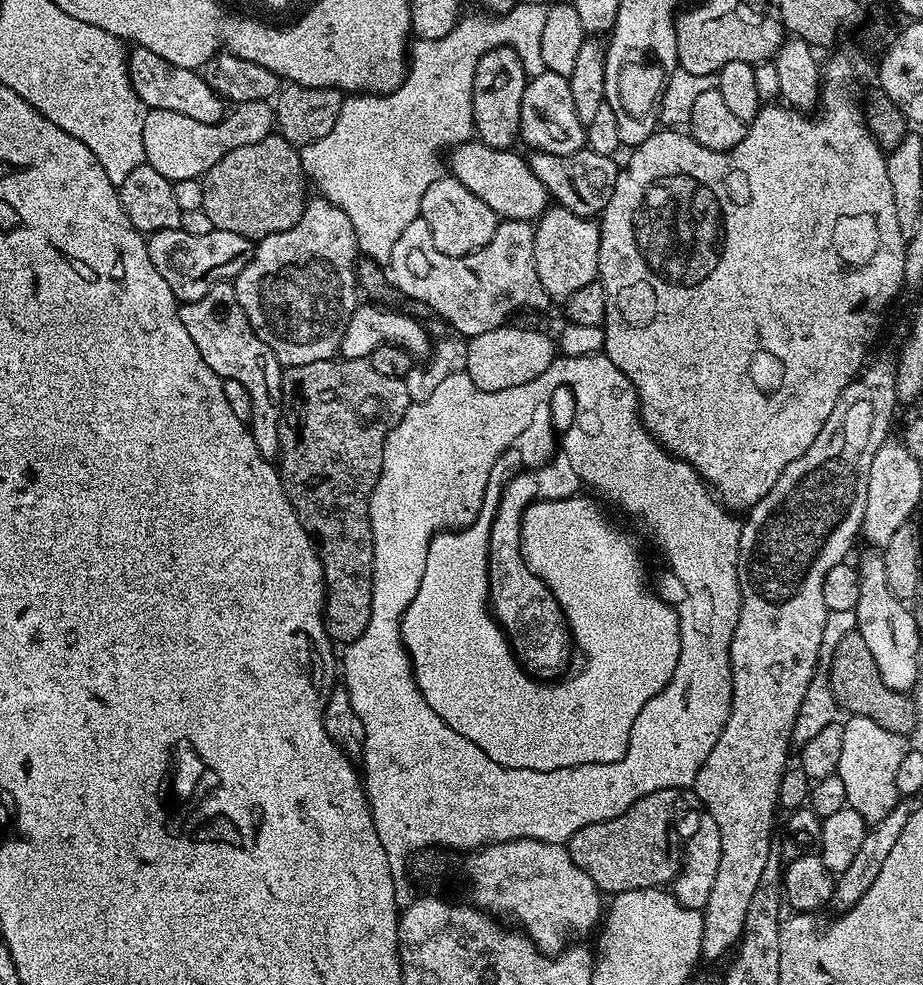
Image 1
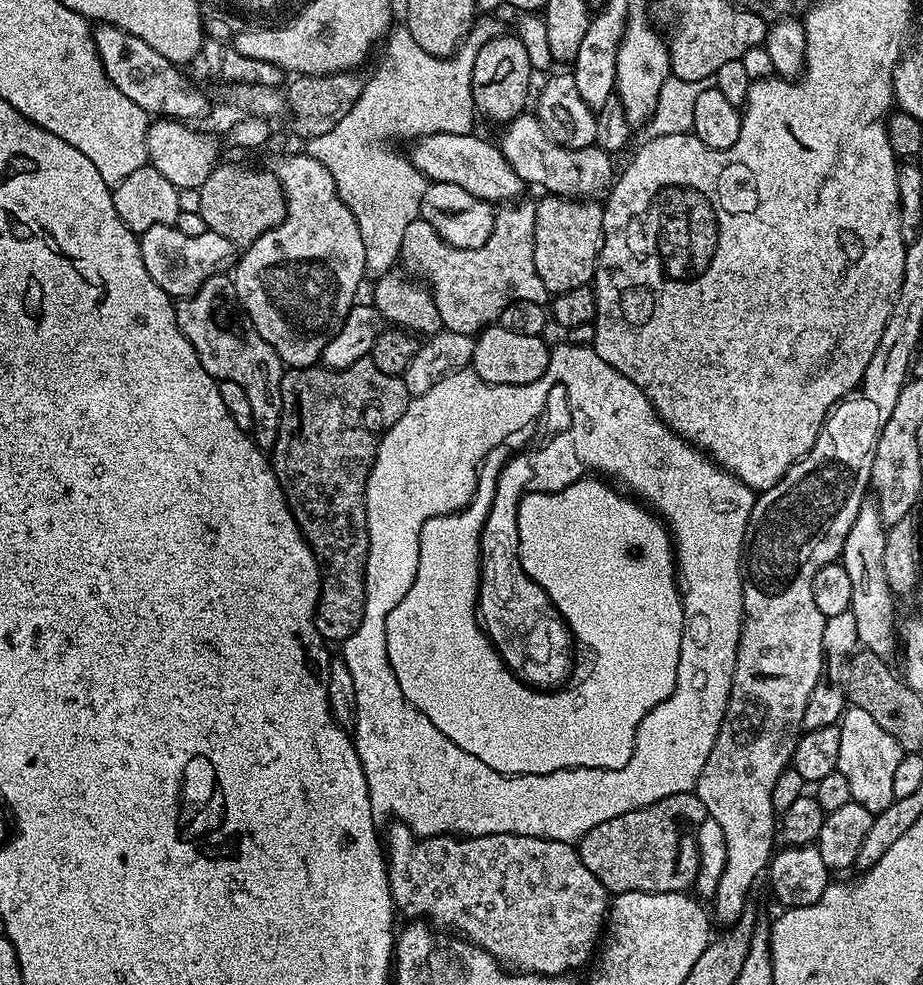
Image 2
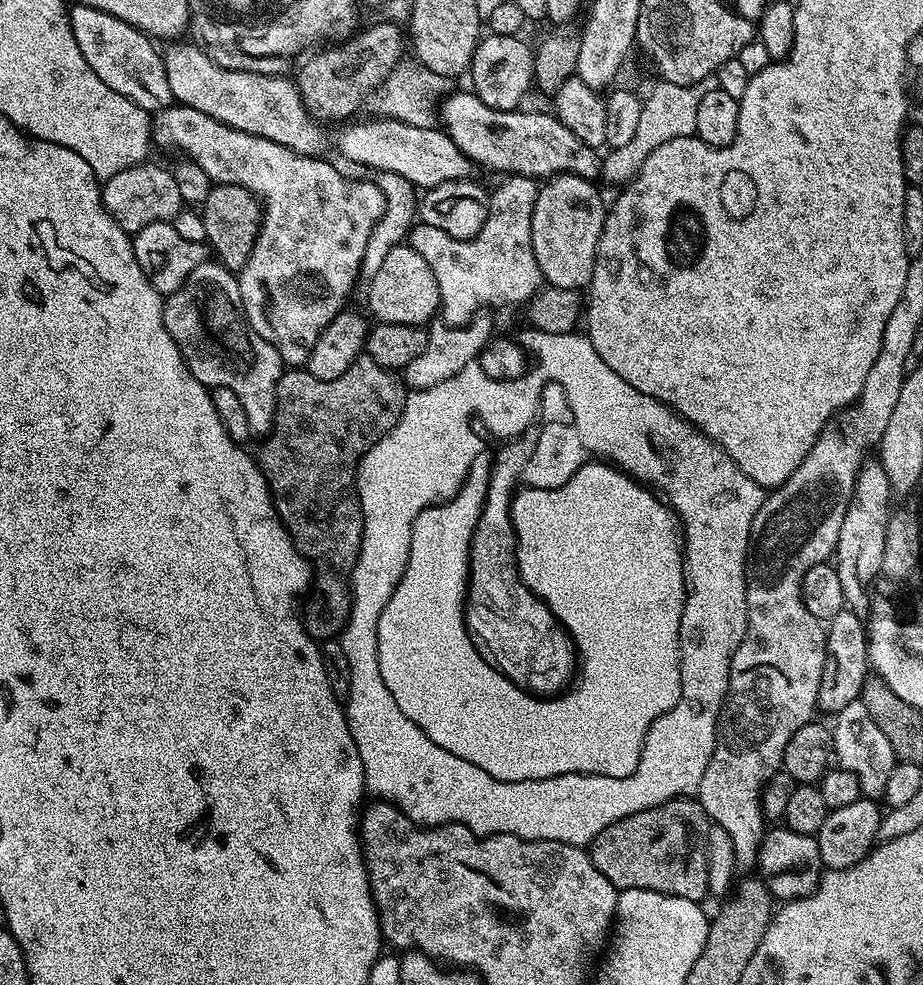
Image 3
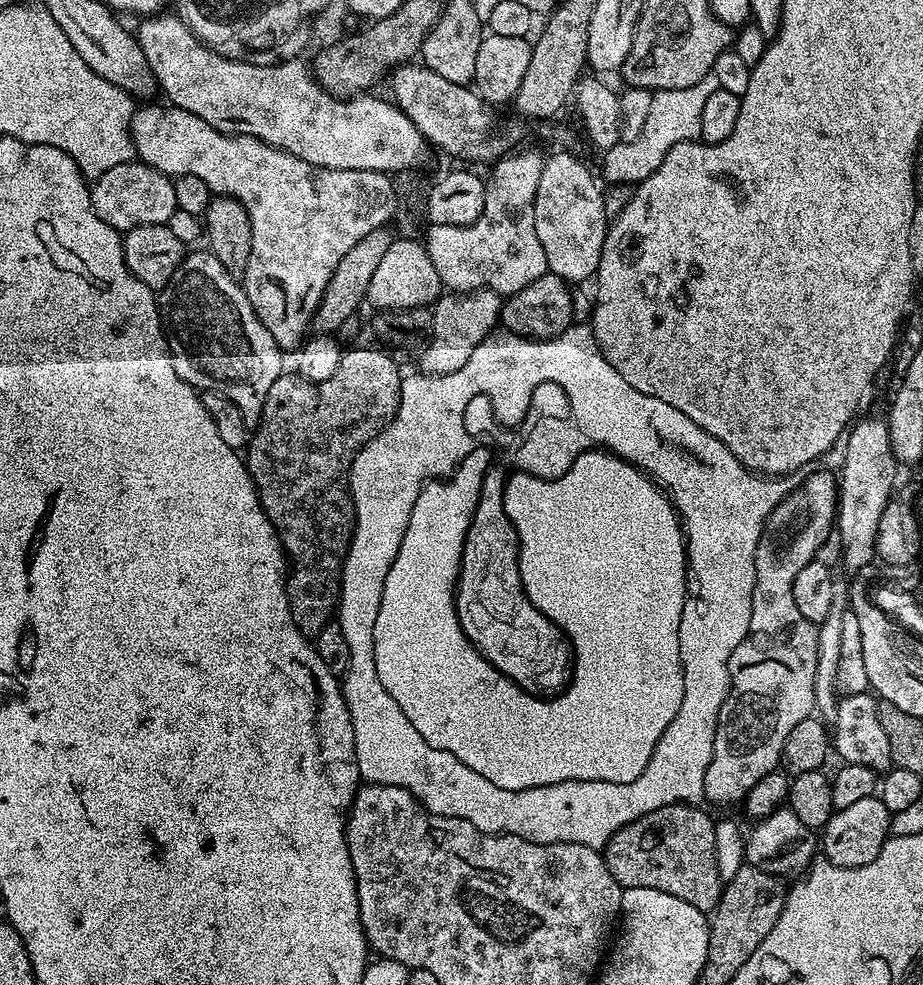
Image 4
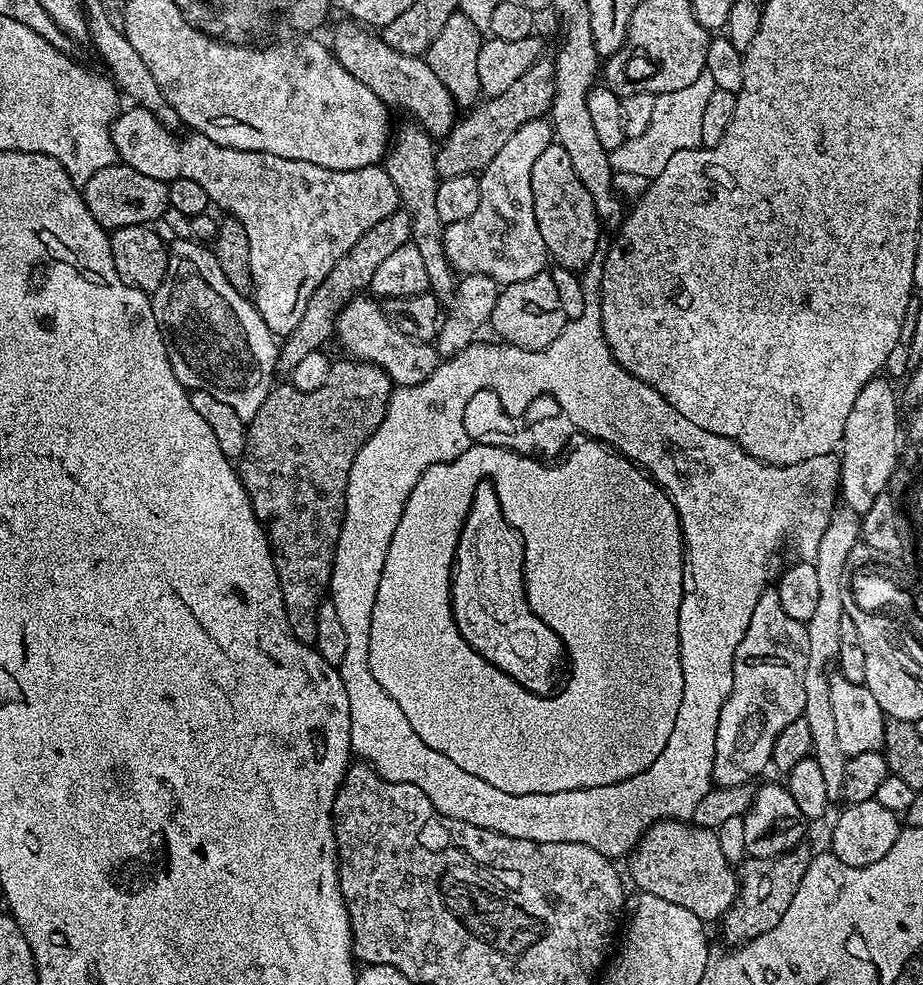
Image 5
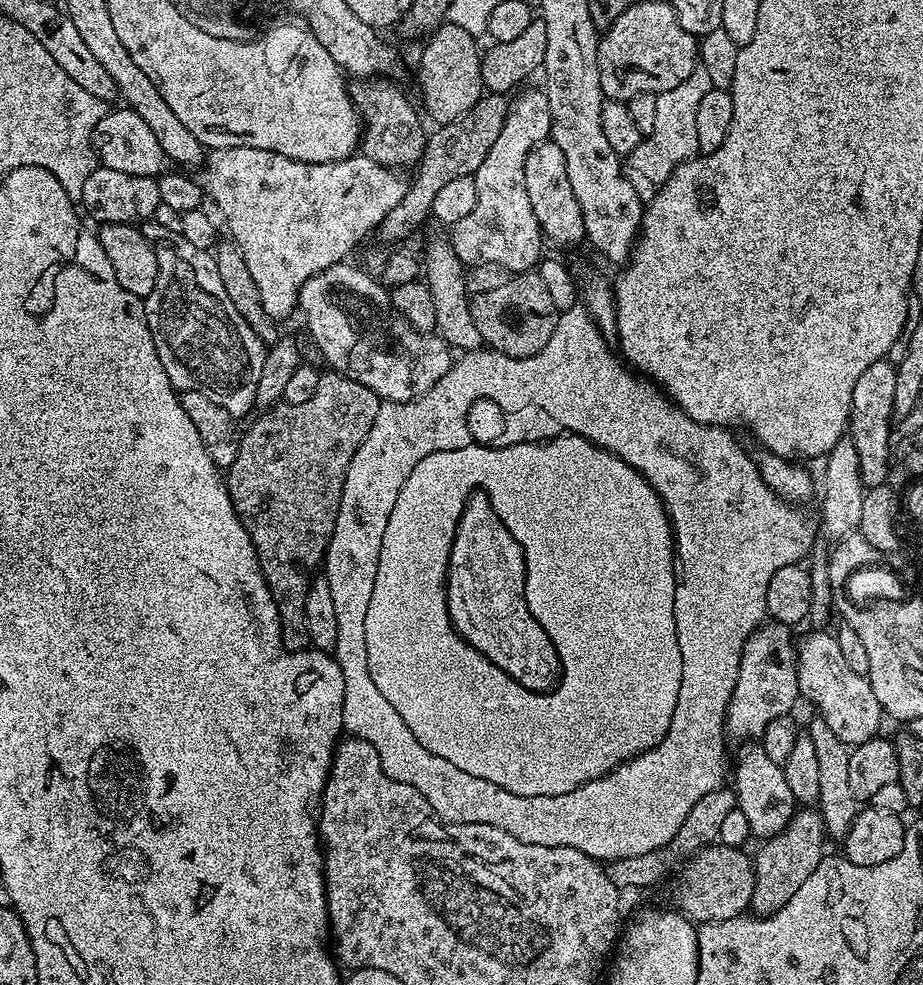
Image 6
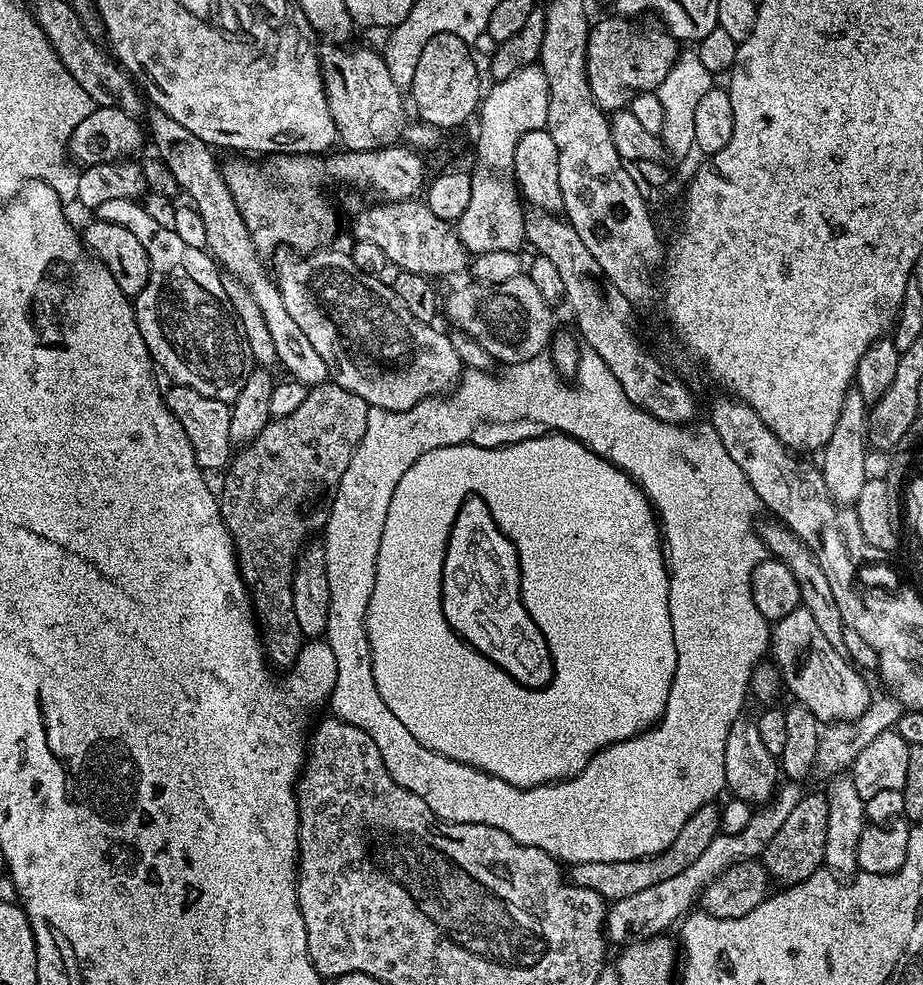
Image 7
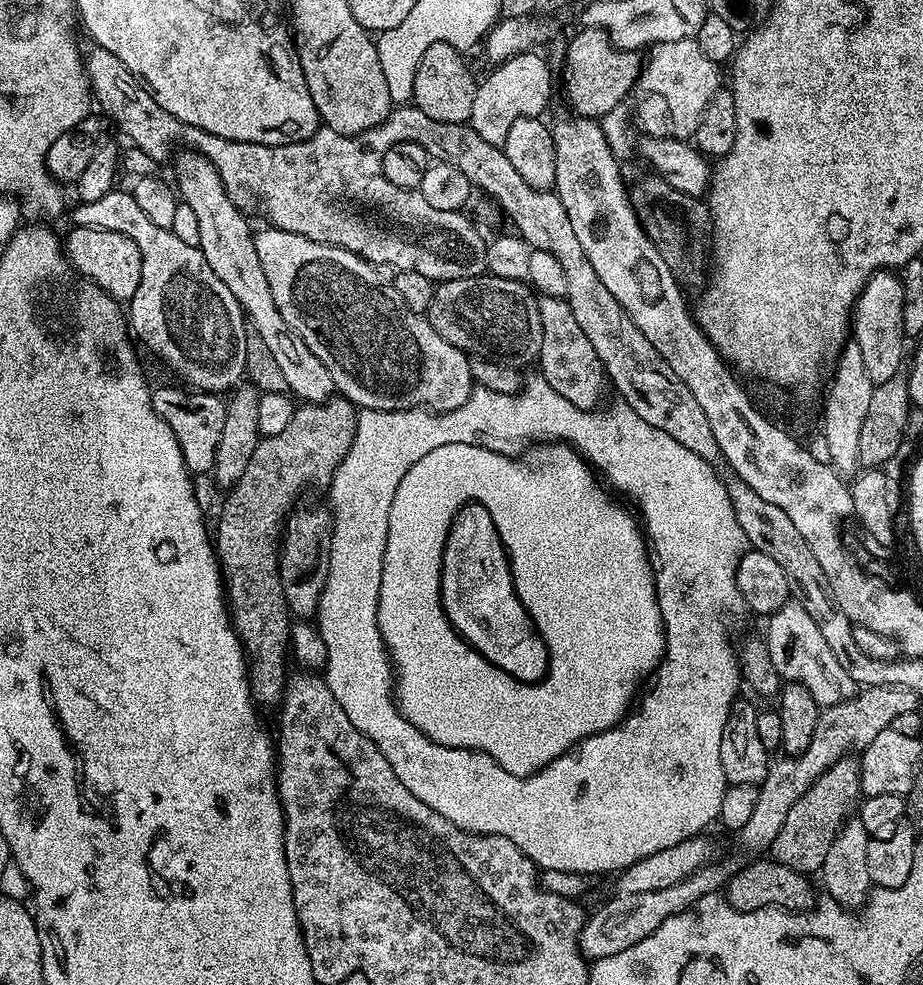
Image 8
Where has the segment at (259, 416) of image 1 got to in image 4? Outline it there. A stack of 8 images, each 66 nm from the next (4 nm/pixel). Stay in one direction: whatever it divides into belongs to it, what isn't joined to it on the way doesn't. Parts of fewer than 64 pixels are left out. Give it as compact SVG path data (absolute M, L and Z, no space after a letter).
M192 250L185 255L180 263L180 271L172 275L172 281L158 296L160 322L168 341L168 352L172 355L174 370L178 370L187 384L197 390L219 390L223 396L230 398L230 402L234 402L234 406L238 406L238 410L242 410L242 418L252 430L260 422L270 386L274 386L274 382L285 371L285 353L274 342L274 338L270 338L270 330L266 330L266 326L262 326L254 314L241 281L231 276L211 251L196 251L200 250Z

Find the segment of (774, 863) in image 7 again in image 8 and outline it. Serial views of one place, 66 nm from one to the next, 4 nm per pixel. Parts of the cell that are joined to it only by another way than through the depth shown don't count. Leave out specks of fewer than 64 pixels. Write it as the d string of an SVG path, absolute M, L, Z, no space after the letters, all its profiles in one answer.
M843 755L840 760L830 765L791 807L781 832L774 838L770 849L771 859L795 872L819 873L826 862L826 853L829 852L830 846L834 846L834 838L840 825L845 824L857 811L861 796L860 761L851 755Z

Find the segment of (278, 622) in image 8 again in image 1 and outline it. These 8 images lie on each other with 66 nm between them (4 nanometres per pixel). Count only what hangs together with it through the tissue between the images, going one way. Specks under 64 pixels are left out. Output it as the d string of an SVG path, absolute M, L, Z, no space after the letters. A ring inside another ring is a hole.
M333 358L322 362L306 362L302 366L294 366L293 368L285 367L281 371L280 381L282 382L282 398L284 399L284 407L280 409L280 455L278 457L280 481L290 498L290 506L294 506L294 510L298 514L298 522L302 522L302 526L308 531L308 536L320 554L320 565L324 571L324 629L328 631L328 639L337 645L347 646L354 643L358 638L362 638L362 630L366 630L366 622L370 622L371 618L373 597L372 527L368 513L368 500L372 496L374 486L380 477L386 438L390 434L390 430L394 430L394 426L398 426L398 422L402 422L406 410L413 404L412 399L403 380L386 378L386 374L378 374L378 370L374 370L371 359ZM328 500L340 500L340 517L336 520L336 528L328 528Z

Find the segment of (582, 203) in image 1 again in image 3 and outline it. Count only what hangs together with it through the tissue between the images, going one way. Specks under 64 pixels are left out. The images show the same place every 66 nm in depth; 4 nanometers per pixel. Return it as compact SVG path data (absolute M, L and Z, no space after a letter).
M471 90L455 92L443 97L438 108L438 116L441 121L444 119L443 131L447 132L448 137L477 165L486 164L498 172L504 172L500 174L533 178L551 178L567 174L595 181L600 176L601 153L586 146L586 142L574 138L574 134L570 134L570 130L566 130L566 126L562 126L562 122L551 111L524 112L525 110L520 108L494 110L494 106L486 106L486 102L482 102L482 98L478 98Z

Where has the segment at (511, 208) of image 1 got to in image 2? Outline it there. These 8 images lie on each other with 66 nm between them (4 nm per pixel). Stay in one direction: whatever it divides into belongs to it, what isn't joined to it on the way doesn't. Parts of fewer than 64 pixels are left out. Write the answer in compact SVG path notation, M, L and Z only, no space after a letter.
M435 132L429 136L421 136L413 143L416 145L413 146L412 152L410 151L412 164L424 175L425 180L434 184L462 186L462 190L467 190L469 194L474 194L474 198L482 198L490 205L500 206L505 202L515 201L521 195L519 192L526 188L526 182L522 178L518 178L518 174L514 172L510 162L506 162L506 158L500 153L500 149L495 143L490 144L476 135Z

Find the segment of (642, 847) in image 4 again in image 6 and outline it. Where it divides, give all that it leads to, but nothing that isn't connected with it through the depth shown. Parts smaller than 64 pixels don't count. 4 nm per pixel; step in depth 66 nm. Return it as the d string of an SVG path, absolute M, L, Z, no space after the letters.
M719 842L697 852L691 860L687 861L680 880L680 885L676 888L676 904L683 915L697 925L717 924L727 920L736 920L749 911L754 898L754 860L751 855L747 856L747 851L739 848L731 848Z

